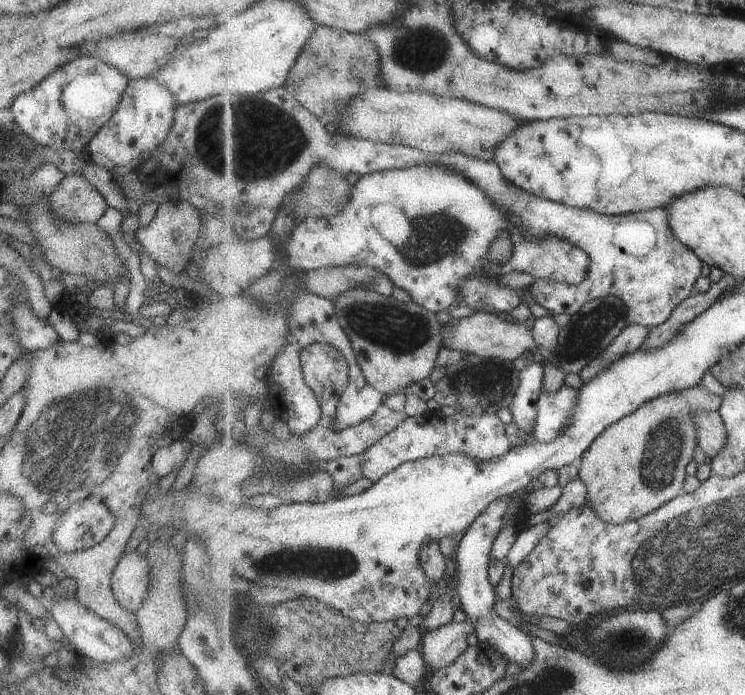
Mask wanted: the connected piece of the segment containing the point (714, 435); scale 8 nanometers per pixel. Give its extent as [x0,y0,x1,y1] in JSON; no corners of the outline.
[696,410,728,459]

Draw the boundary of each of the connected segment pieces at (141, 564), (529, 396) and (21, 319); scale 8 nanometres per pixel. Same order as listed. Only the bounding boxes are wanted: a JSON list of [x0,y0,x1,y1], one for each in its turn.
[[112,547,150,612],[509,363,546,435],[10,304,60,351]]

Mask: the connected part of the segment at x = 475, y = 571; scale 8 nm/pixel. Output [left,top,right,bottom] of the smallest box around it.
[454,497,536,667]

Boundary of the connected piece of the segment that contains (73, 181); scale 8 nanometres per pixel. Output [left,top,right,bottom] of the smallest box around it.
[48,175,109,224]

